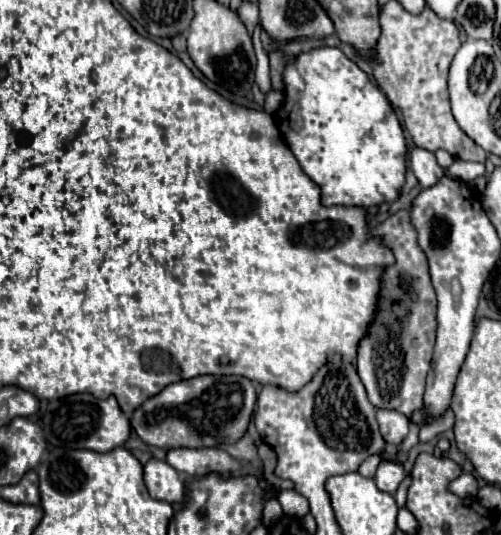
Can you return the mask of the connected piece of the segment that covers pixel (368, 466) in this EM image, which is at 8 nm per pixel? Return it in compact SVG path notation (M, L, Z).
M372 454L370 458L366 458L362 464L360 464L360 468L358 468L358 472L362 474L362 476L366 476L366 478L372 478L374 476L374 472L376 472L376 468L378 468L378 464L380 464L380 456L378 454Z

